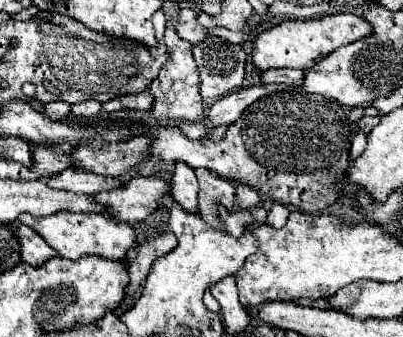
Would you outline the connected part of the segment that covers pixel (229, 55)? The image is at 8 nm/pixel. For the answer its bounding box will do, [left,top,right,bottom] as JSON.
[193,36,245,102]

